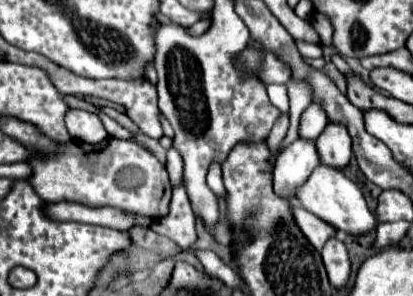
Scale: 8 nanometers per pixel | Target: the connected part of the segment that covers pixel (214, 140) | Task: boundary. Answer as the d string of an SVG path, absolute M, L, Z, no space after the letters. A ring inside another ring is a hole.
M159 25L159 31L155 35L157 41L157 53L155 53L155 69L159 73L159 109L169 119L175 137L173 137L173 149L181 153L183 157L183 185L187 189L189 201L193 205L195 215L209 227L213 227L219 221L219 207L216 195L209 189L206 183L207 171L211 163L223 163L229 155L229 151L237 143L261 143L267 139L271 127L281 117L281 111L269 101L265 85L257 79L241 79L237 69L231 63L233 53L243 51L243 45L249 43L249 31L241 25L231 25L231 29L209 29L201 37L191 39L181 27L177 25Z

